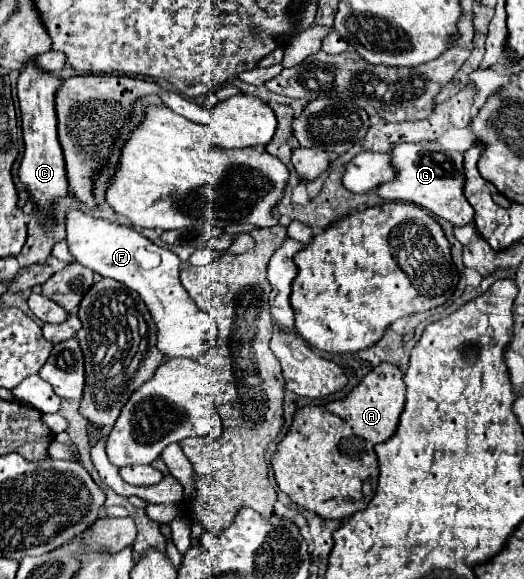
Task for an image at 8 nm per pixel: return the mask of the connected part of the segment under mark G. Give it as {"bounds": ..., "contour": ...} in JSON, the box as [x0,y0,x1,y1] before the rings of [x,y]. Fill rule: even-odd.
{"bounds":[377,142,474,227],"contour":[[[439,142],[423,144],[399,144],[391,152],[393,164],[399,170],[397,182],[389,182],[377,188],[377,194],[385,200],[405,200],[419,204],[433,214],[445,218],[453,226],[462,227],[473,221],[474,209],[465,198],[465,168],[463,154],[443,150]]]}

